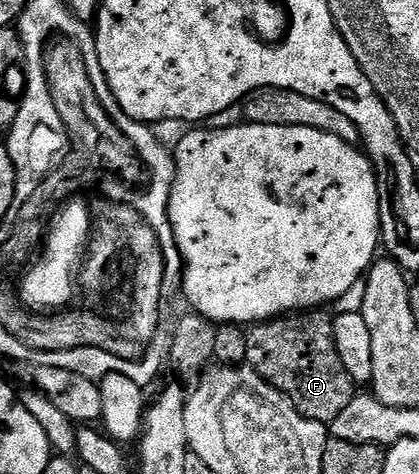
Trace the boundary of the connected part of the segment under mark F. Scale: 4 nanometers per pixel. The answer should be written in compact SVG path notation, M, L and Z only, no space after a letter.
M324 308L293 312L247 327L246 363L294 404L302 416L330 424L350 404L354 383L334 344L333 315Z

